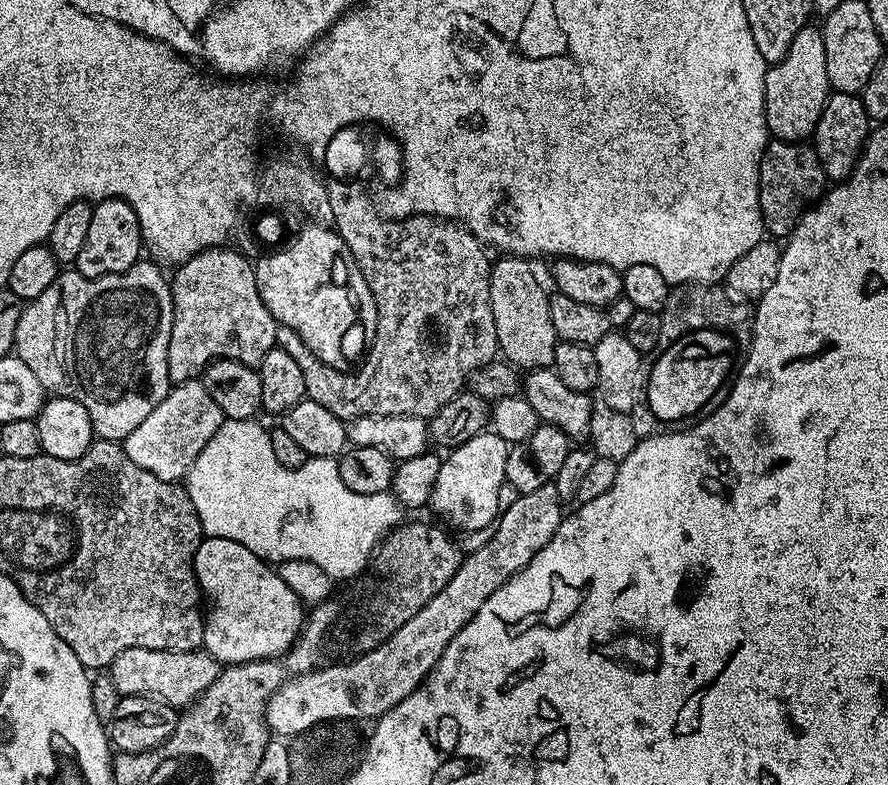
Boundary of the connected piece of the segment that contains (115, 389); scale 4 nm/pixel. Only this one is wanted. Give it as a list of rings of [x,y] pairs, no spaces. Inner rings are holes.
[[[148,258],[137,260],[134,266],[130,266],[130,270],[126,270],[122,274],[110,274],[98,278],[83,276],[75,270],[60,270],[57,271],[54,282],[50,282],[50,286],[46,286],[46,290],[42,290],[42,294],[38,294],[38,298],[25,303],[22,318],[18,318],[14,355],[22,362],[26,362],[26,366],[30,366],[30,370],[34,370],[38,382],[42,382],[42,386],[49,393],[65,396],[74,402],[82,402],[82,406],[86,406],[86,410],[90,413],[92,431],[99,439],[123,442],[130,434],[130,430],[134,430],[142,422],[146,422],[150,410],[154,410],[154,406],[158,406],[158,402],[162,402],[162,398],[166,398],[170,391],[168,351],[170,350],[170,330],[174,322],[174,310],[172,309],[172,286],[169,277],[163,276],[160,271],[162,271],[161,265]]]

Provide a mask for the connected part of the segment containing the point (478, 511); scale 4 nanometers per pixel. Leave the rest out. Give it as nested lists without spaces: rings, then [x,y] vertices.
[[[485,430],[464,442],[462,446],[451,449],[441,461],[438,475],[431,490],[429,509],[433,509],[444,521],[462,532],[470,533],[491,527],[501,512],[501,488],[506,482],[506,460],[509,458],[509,443],[496,432]]]

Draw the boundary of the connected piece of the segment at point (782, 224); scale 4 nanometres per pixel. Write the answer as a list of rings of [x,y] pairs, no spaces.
[[[769,139],[760,163],[760,209],[769,237],[787,238],[801,216],[825,191],[826,177],[815,147],[804,142]]]

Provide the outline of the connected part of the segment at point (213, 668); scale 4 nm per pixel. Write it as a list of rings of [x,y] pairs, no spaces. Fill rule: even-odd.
[[[145,648],[122,650],[110,665],[110,675],[114,686],[118,686],[121,696],[153,696],[171,708],[183,710],[193,704],[198,697],[218,678],[221,665],[208,652],[159,652]]]

